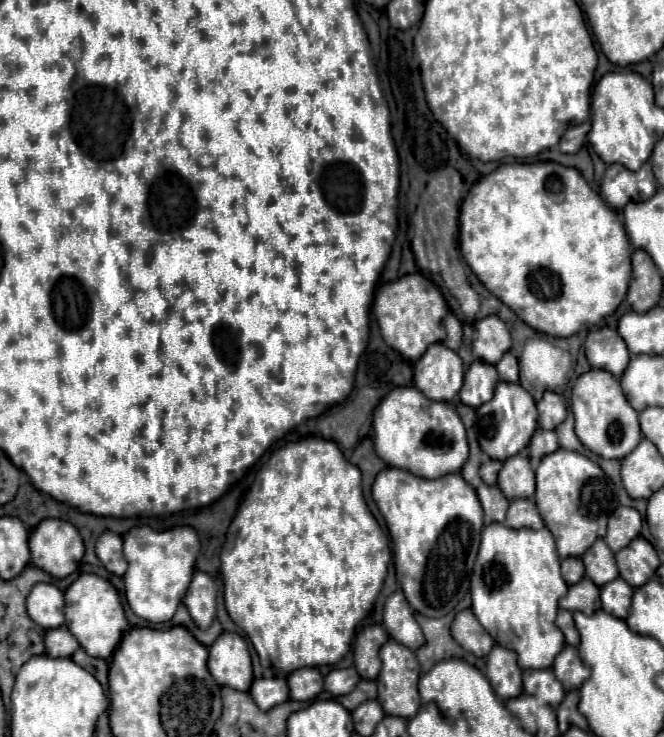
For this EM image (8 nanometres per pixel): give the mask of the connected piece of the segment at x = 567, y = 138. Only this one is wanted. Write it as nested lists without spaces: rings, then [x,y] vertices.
[[[588,121],[570,127],[570,129],[564,133],[558,149],[560,149],[562,153],[578,153],[580,147],[584,145],[584,141],[586,141],[588,131],[590,131],[590,123],[588,123]]]

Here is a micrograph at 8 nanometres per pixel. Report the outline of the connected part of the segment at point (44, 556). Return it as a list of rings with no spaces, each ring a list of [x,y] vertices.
[[[44,519],[30,533],[32,565],[56,579],[72,575],[82,557],[84,543],[78,529],[62,519]]]

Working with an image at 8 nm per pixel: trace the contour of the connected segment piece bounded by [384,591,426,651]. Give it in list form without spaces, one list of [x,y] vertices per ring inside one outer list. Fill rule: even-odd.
[[[402,591],[392,593],[384,603],[384,629],[394,641],[410,647],[412,651],[426,643],[422,639],[422,629],[418,627],[414,613]]]

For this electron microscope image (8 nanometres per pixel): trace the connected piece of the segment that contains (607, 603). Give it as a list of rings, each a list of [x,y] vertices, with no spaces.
[[[618,577],[610,581],[608,585],[604,585],[600,593],[602,593],[602,609],[618,619],[626,619],[630,611],[634,589],[622,577]]]

